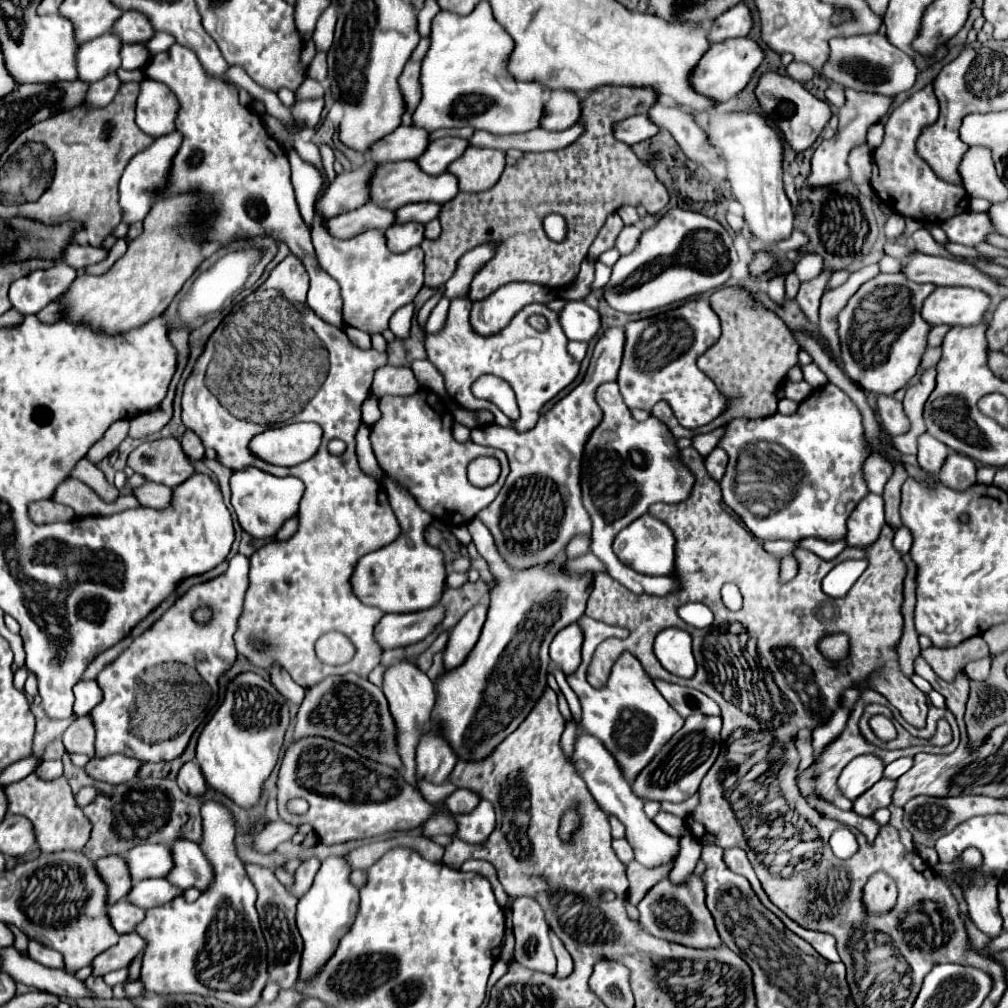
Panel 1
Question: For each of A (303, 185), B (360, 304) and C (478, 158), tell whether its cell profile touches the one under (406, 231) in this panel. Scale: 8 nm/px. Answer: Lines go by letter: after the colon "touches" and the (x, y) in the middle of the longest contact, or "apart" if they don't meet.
A: apart
B: touches (395, 252)
C: apart

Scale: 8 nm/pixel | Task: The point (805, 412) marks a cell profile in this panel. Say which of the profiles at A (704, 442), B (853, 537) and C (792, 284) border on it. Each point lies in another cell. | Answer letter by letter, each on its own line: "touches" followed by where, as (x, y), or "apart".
A: touches (723, 436)
B: touches (850, 515)
C: apart

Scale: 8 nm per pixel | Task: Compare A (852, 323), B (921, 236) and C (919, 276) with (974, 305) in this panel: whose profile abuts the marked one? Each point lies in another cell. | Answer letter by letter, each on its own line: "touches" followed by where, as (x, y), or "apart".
A: touches (920, 309)
B: apart
C: touches (969, 287)

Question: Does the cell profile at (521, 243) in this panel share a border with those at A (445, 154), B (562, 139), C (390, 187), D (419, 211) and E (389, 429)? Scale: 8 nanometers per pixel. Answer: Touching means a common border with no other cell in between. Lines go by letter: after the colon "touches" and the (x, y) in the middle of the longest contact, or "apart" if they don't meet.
A: apart
B: touches (562, 147)
C: touches (451, 198)
D: touches (441, 211)
E: apart

